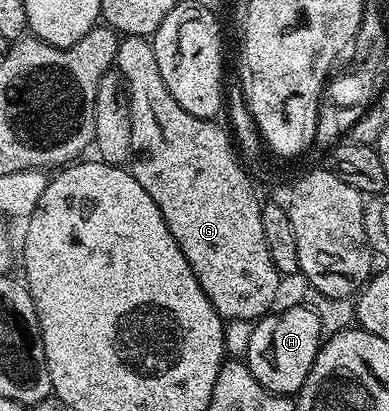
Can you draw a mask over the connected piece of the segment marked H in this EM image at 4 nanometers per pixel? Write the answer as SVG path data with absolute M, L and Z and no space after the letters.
M298 305L280 312L272 311L253 324L246 364L254 379L270 392L296 395L310 375L321 344L320 320L313 309Z

